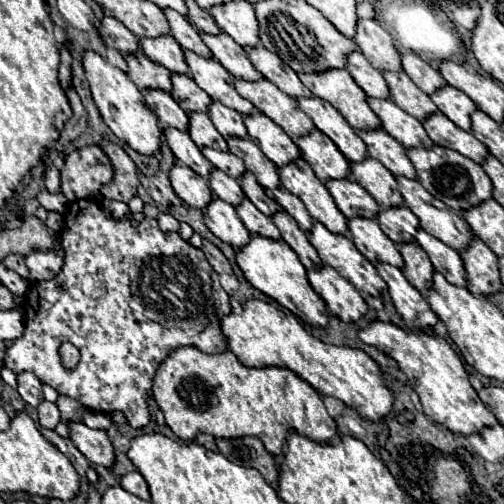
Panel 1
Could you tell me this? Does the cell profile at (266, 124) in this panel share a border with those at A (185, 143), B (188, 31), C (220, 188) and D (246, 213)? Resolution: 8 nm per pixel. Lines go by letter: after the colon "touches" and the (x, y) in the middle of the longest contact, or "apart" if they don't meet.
A: apart
B: apart
C: apart
D: apart

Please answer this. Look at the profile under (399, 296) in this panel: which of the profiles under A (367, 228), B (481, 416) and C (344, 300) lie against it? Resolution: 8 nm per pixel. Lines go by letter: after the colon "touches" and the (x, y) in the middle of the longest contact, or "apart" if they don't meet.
A: touches (390, 264)
B: touches (417, 330)
C: apart

